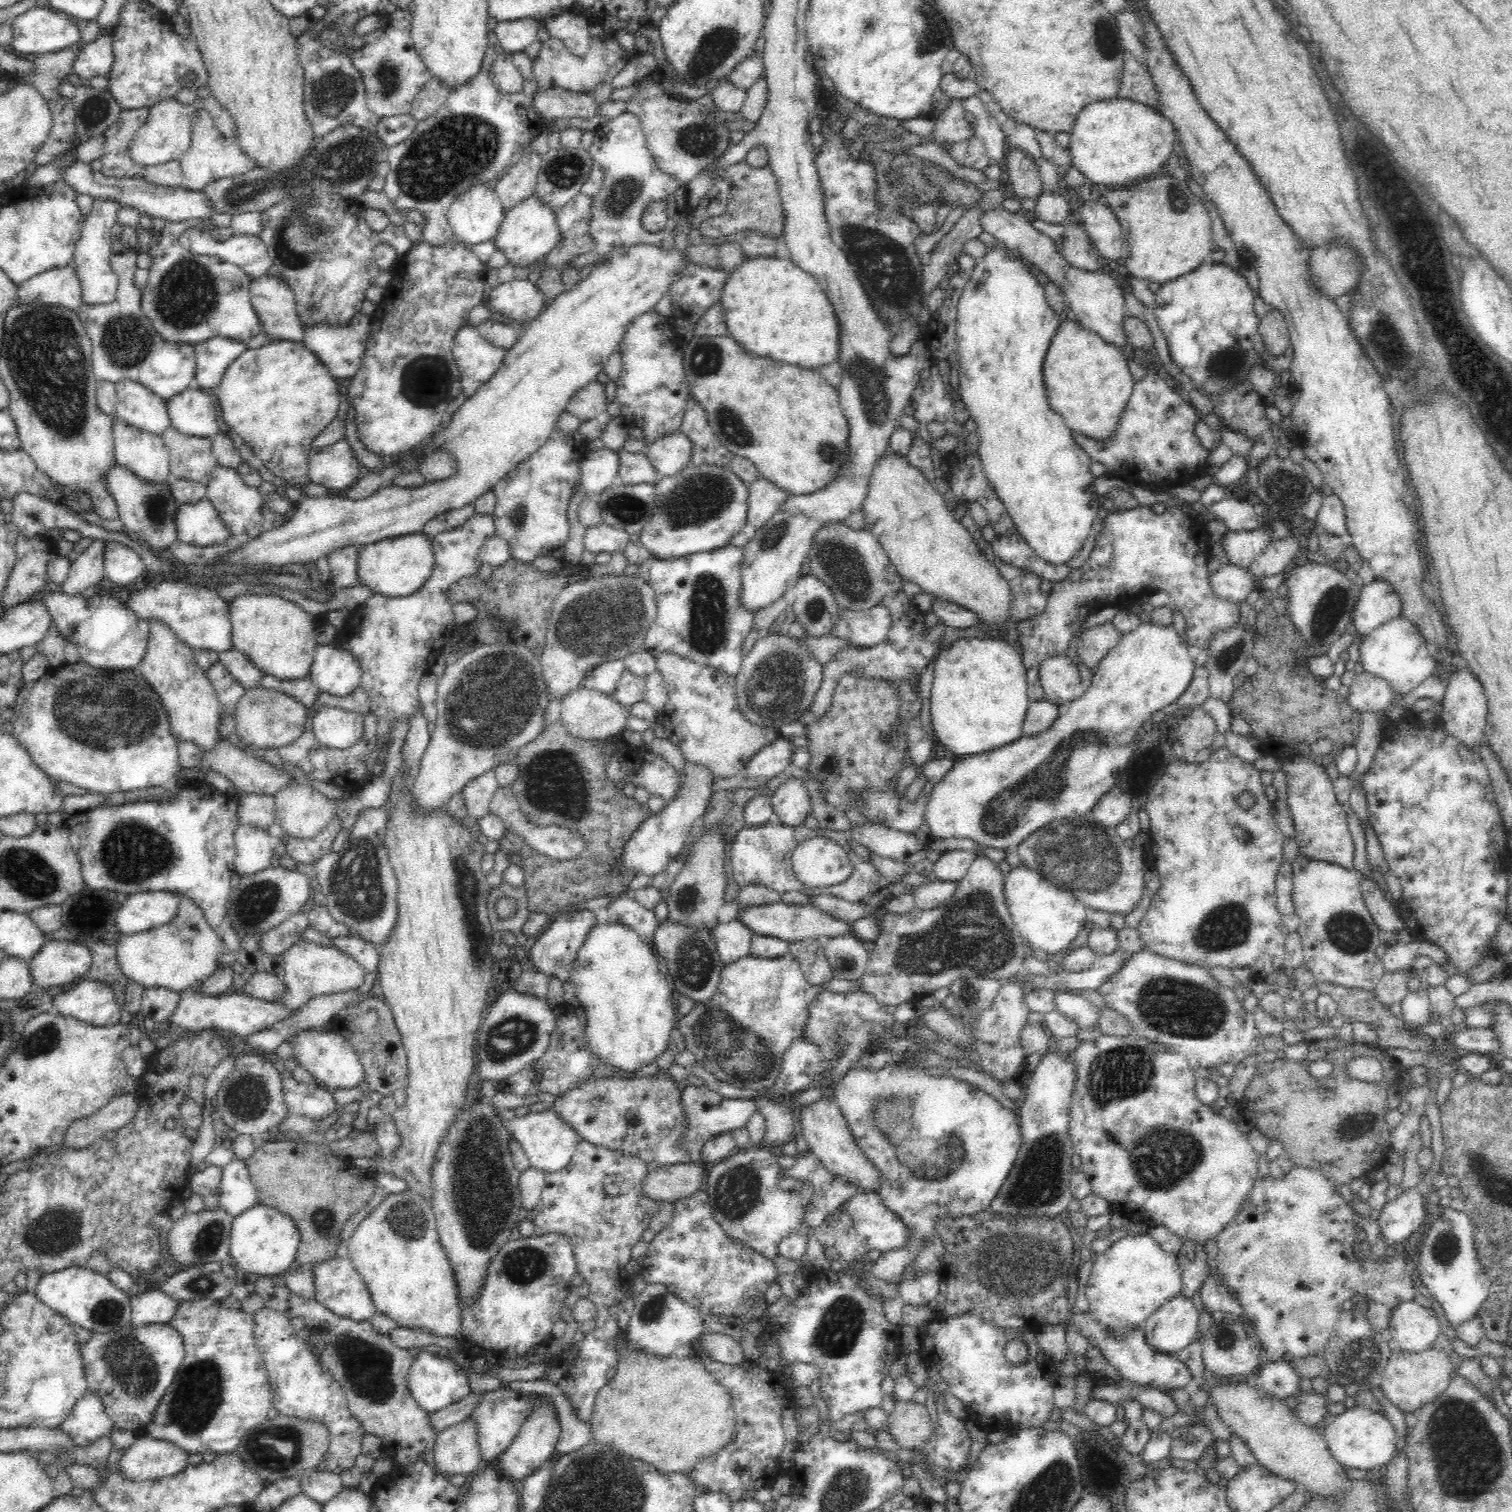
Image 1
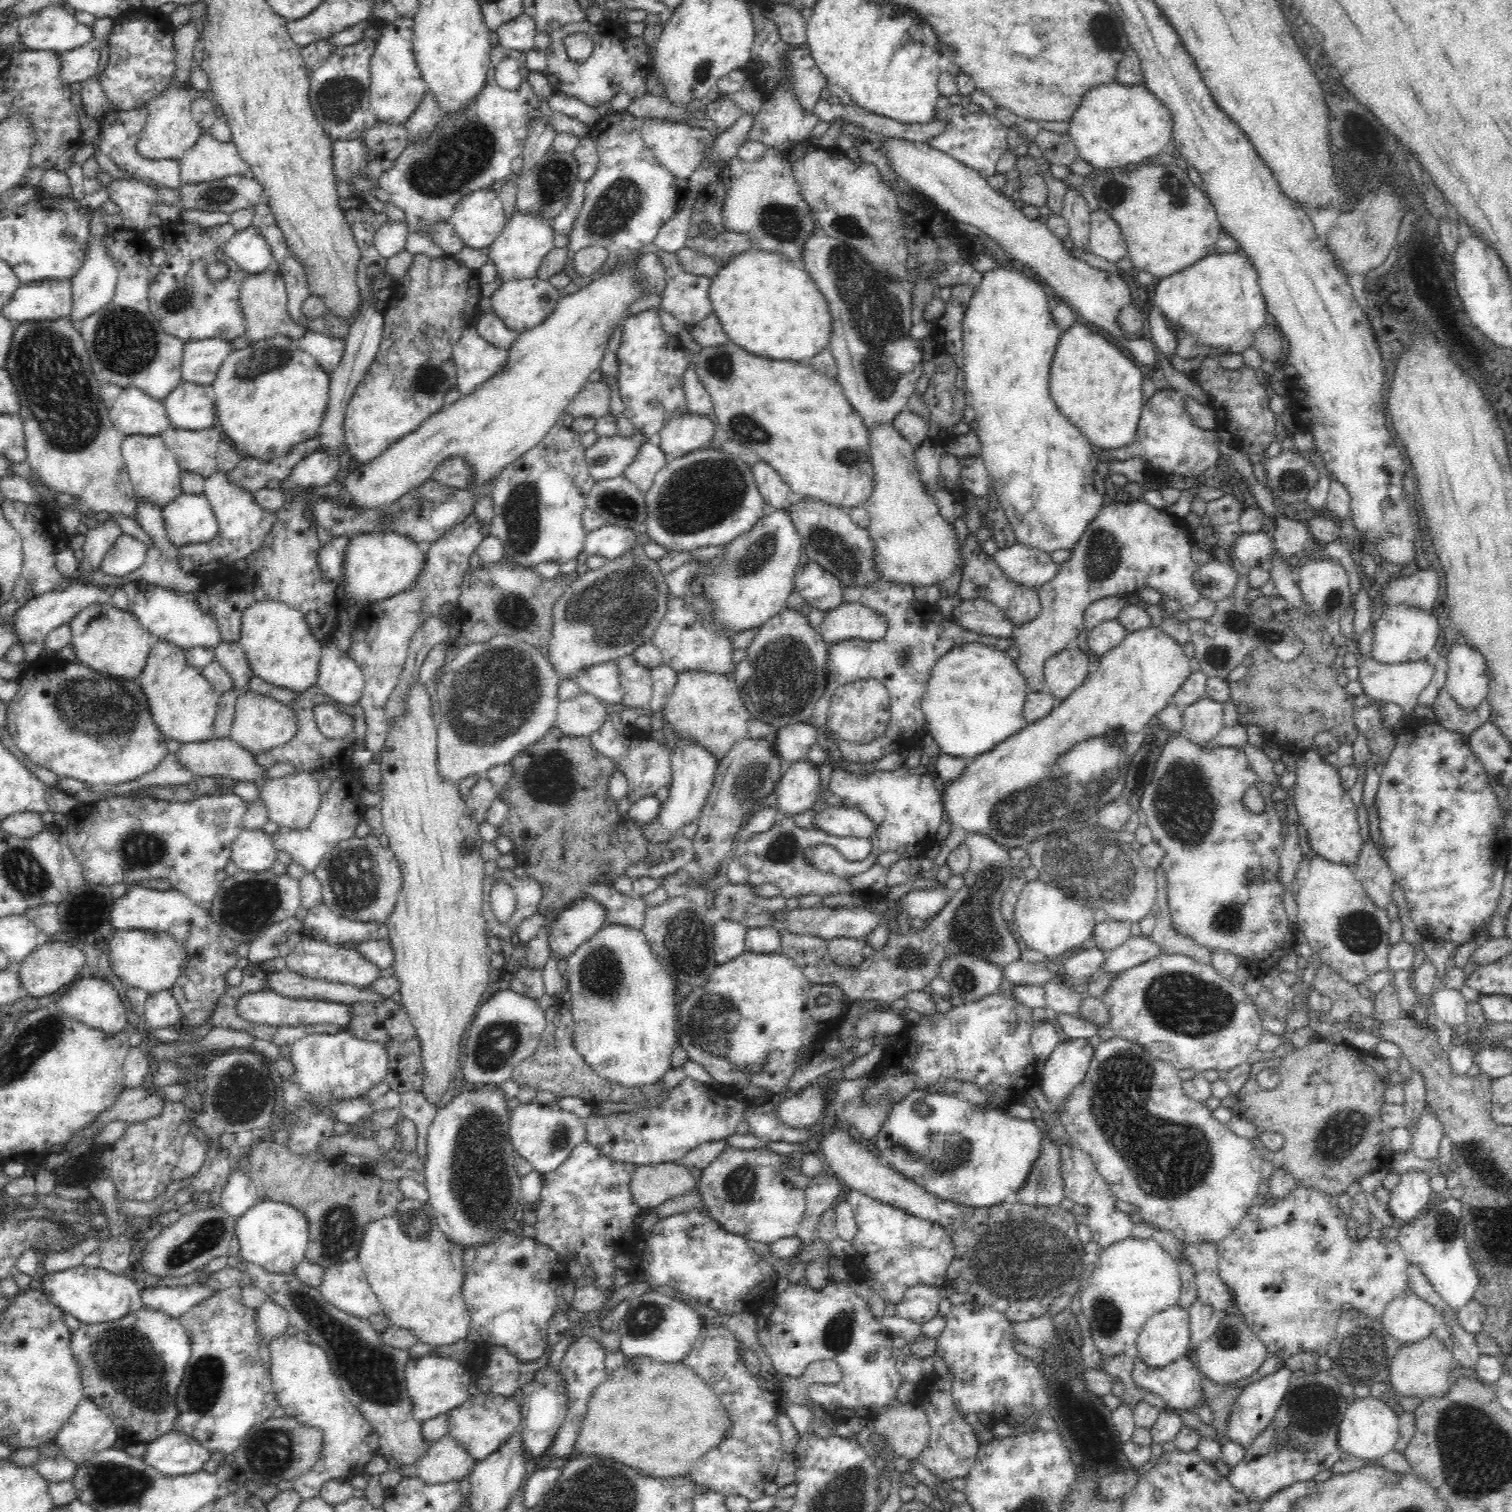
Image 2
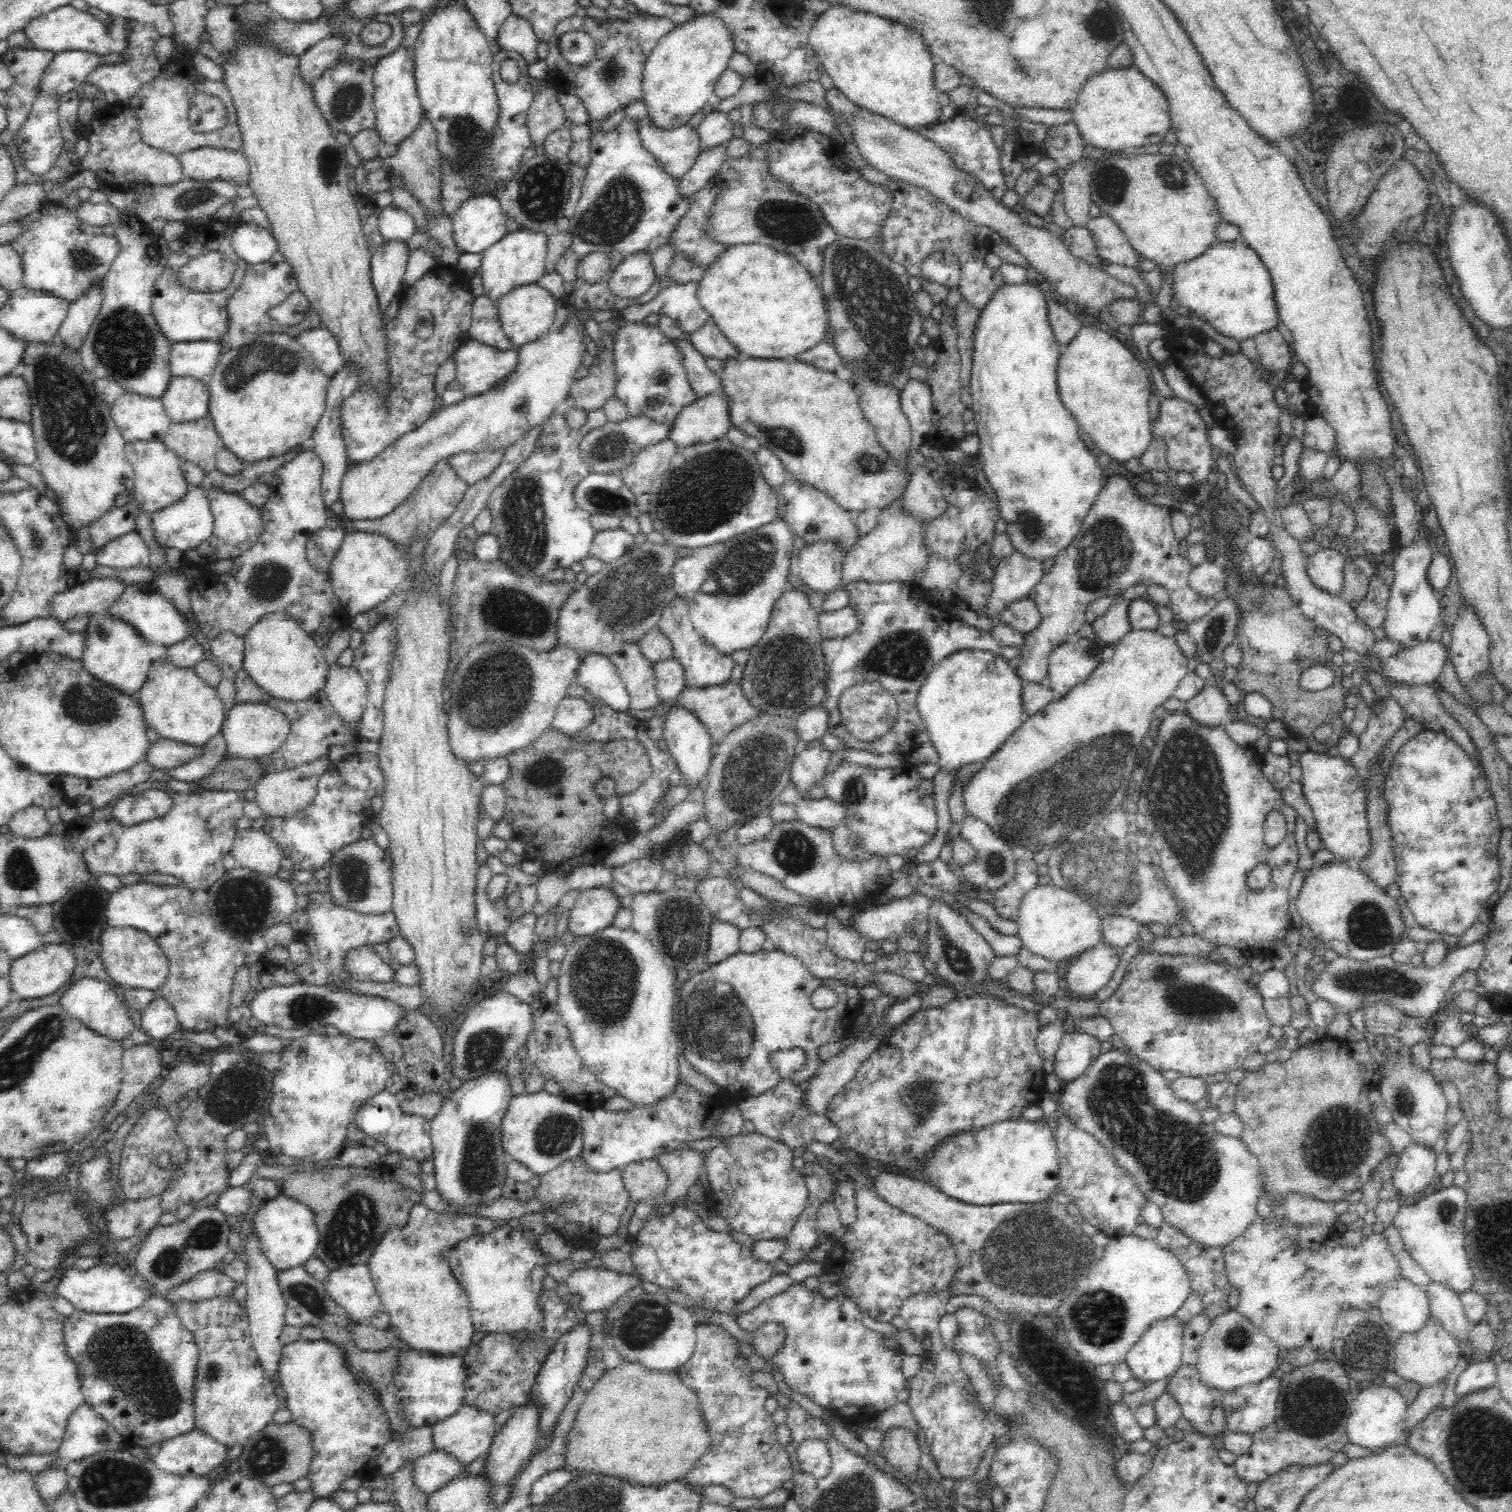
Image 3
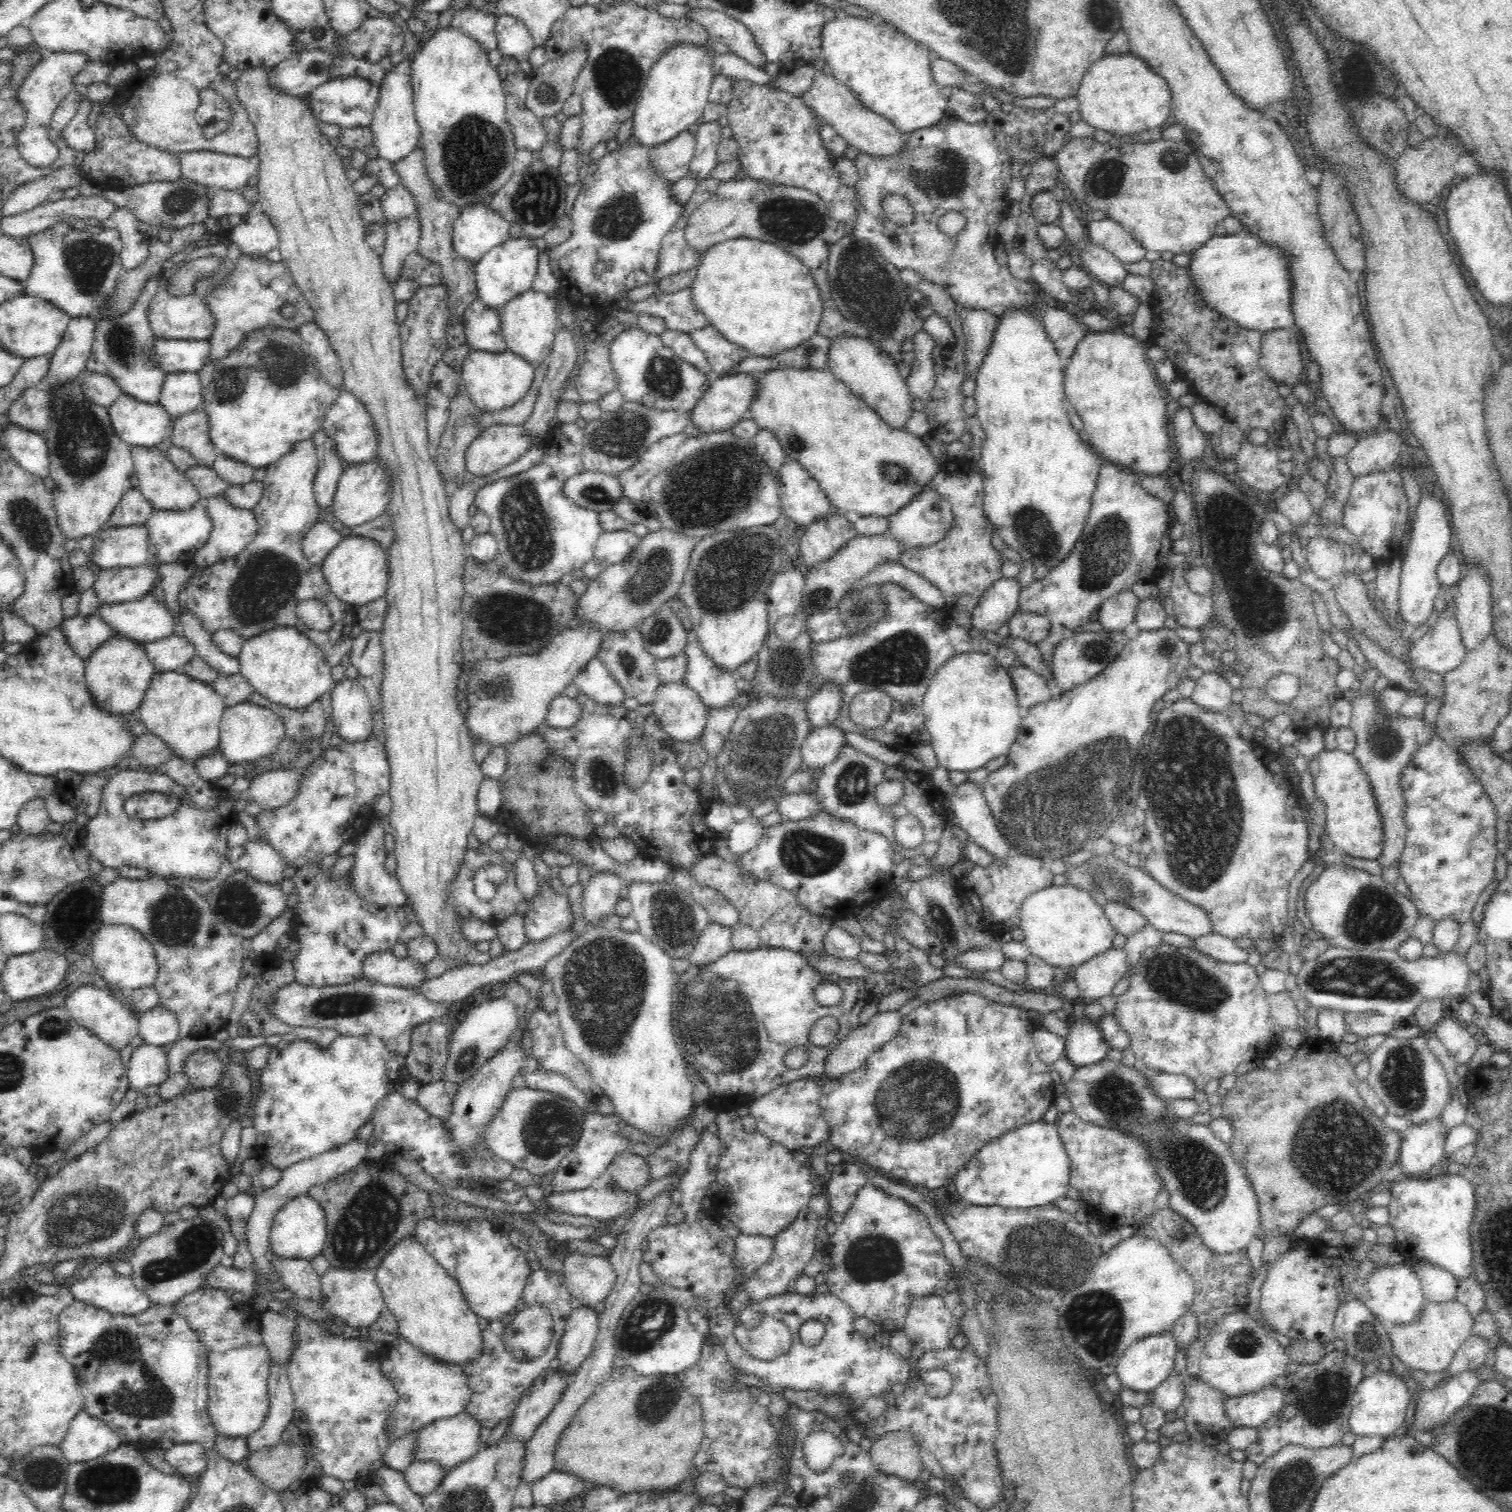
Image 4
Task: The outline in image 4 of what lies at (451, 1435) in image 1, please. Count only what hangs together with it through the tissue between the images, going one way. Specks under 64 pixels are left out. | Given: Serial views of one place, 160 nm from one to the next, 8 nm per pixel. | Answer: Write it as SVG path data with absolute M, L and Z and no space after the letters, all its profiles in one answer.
M414 1462L405 1468L403 1473L411 1491L423 1497L442 1482L446 1470L434 1462Z

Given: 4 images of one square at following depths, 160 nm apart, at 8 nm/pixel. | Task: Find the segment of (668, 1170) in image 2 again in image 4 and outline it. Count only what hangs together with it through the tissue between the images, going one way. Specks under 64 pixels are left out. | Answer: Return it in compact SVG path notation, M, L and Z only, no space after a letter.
M626 1149L617 1152L608 1163L605 1175L609 1175L616 1187L638 1192L649 1177L646 1159Z

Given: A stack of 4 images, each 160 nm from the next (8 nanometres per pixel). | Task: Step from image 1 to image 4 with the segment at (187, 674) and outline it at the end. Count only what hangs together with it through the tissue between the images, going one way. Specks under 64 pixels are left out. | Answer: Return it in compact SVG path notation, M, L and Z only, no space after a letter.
M179 670L156 672L137 710L138 720L168 747L172 755L194 762L219 748L219 724L227 706L209 683L190 678Z

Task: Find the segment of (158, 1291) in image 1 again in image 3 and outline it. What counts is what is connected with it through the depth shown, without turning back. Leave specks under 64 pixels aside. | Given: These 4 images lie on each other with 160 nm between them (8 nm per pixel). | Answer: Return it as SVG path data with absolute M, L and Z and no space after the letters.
M210 1269L200 1272L192 1280L177 1287L166 1298L169 1302L174 1302L174 1299L206 1300L232 1294L237 1286L238 1282L227 1276L224 1271L220 1272L217 1269Z

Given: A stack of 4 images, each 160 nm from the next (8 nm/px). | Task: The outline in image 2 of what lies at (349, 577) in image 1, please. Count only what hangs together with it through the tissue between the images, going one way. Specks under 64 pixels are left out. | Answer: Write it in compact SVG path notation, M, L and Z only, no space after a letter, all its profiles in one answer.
M332 535L332 538L326 544L317 548L317 570L321 572L324 578L340 583L341 564L348 541L349 536Z

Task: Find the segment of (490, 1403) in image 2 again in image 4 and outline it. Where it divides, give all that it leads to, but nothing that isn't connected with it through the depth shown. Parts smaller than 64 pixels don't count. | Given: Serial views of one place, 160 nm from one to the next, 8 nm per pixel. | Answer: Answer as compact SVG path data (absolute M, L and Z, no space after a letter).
M464 1412L452 1416L450 1419L434 1420L434 1422L426 1424L413 1434L413 1438L410 1450L412 1463L434 1462L440 1468L447 1470L464 1462L480 1448L480 1425Z

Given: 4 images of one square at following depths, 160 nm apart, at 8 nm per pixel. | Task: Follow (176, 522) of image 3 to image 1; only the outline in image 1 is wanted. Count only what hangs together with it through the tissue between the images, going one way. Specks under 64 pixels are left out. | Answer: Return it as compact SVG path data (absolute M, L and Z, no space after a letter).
M207 496L199 501L188 501L187 503L178 504L173 521L177 530L177 540L180 542L207 547L227 539L227 530L225 530L224 523Z

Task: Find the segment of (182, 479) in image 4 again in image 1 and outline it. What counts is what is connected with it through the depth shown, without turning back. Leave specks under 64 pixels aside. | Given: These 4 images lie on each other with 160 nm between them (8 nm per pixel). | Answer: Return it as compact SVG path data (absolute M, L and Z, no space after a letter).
M113 416L112 434L114 437L115 459L120 467L133 473L141 482L148 484L159 484L167 486L171 479L171 463L169 448L161 435L155 435L150 432L137 430L129 424L120 422Z

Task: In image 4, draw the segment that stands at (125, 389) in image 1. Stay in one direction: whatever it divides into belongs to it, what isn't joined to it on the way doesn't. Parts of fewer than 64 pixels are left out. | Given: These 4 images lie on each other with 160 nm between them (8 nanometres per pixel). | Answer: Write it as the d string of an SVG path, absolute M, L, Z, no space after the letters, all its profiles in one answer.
M121 396L107 408L115 433L131 447L156 447L170 434L171 416L160 405Z

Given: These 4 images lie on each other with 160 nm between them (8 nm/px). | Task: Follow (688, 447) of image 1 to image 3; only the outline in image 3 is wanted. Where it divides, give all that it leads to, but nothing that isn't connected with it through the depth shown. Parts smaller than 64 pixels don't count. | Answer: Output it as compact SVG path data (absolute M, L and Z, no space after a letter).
M725 390L702 396L682 408L668 437L679 449L687 444L724 437L733 427L730 421L730 406L732 400Z

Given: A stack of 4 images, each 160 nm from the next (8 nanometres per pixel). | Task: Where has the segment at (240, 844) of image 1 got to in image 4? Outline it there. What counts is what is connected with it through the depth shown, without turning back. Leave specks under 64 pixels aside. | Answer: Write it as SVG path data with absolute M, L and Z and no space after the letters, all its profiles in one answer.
M258 839L254 842L248 840L244 848L245 852L236 863L239 871L256 882L280 887L286 867L278 852Z

